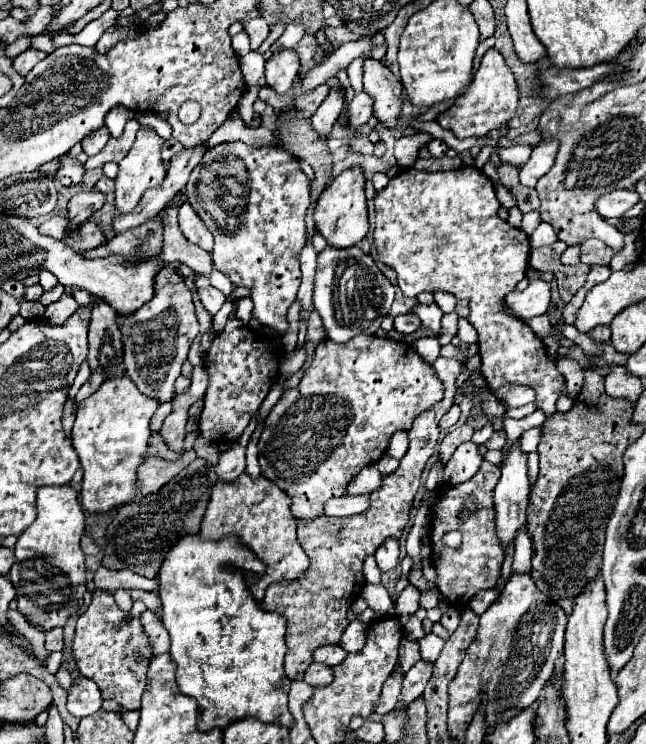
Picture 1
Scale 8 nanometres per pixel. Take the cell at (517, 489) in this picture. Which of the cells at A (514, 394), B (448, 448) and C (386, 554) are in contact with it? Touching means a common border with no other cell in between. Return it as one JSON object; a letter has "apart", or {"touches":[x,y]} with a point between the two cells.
{"A":"apart","B":"apart","C":"apart"}

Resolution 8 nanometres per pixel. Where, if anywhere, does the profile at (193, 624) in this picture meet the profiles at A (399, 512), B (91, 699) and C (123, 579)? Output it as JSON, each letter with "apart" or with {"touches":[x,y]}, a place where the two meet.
{"A":{"touches":[284,637]},"B":"apart","C":{"touches":[158,584]}}

